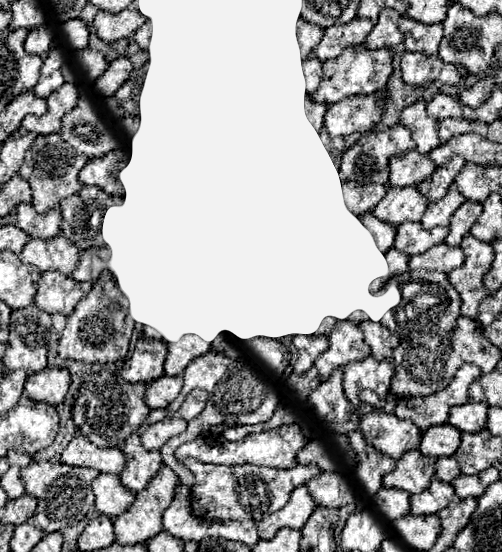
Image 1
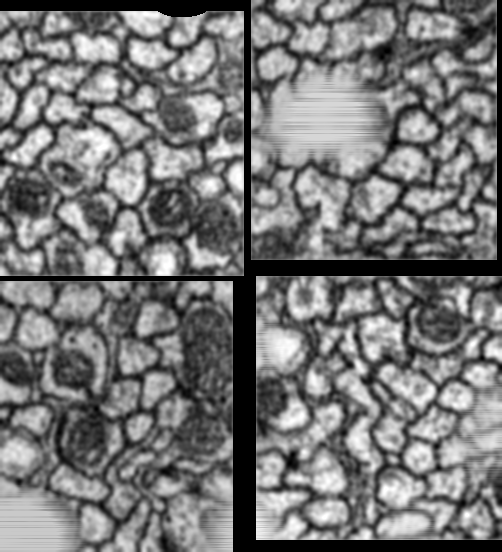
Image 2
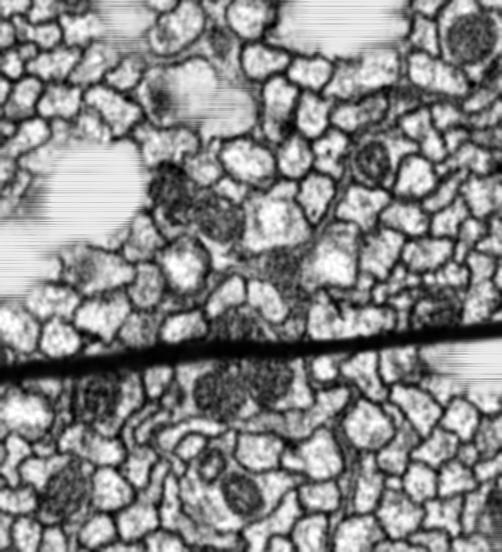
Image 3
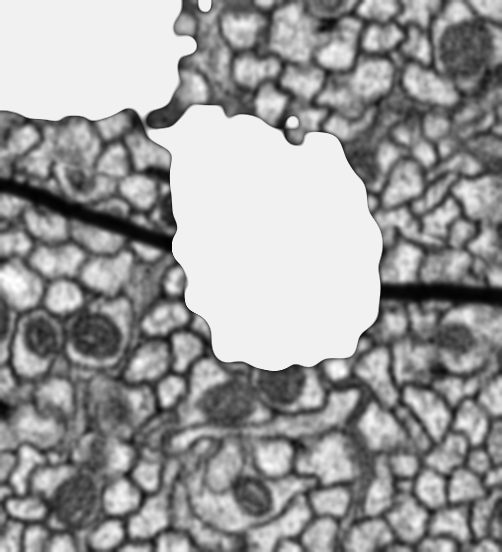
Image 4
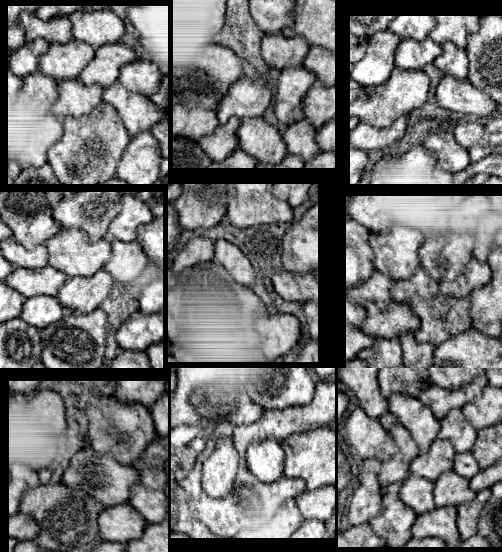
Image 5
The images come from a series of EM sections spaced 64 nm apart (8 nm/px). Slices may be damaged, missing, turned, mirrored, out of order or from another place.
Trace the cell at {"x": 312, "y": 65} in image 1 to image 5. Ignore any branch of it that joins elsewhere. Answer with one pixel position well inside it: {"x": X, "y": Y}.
{"x": 329, "y": 67}

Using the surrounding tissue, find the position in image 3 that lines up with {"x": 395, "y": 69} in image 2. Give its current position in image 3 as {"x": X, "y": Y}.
{"x": 395, "y": 111}

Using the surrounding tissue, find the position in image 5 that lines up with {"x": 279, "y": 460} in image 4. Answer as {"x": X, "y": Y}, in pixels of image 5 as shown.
{"x": 269, "y": 462}

